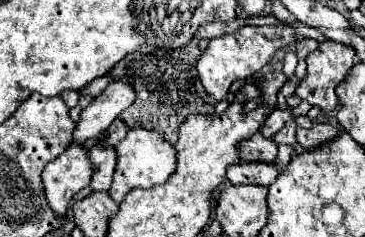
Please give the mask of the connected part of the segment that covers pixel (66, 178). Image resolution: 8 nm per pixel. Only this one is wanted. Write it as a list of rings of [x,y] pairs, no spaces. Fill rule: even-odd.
[[[69,144],[67,150],[43,170],[49,206],[57,214],[65,214],[71,198],[91,182],[91,174],[93,166],[89,162],[89,150],[83,144]]]

